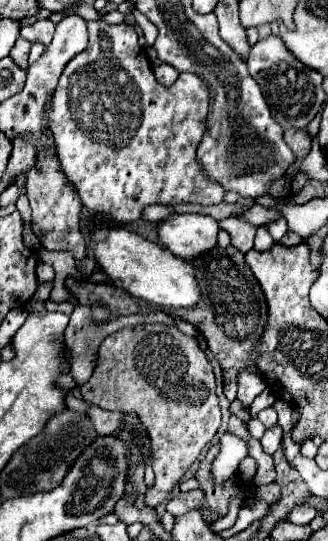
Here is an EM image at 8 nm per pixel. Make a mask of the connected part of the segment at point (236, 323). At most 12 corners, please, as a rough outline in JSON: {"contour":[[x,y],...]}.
{"contour":[[233,245],[193,257],[195,325],[237,397],[267,323],[265,295]]}

